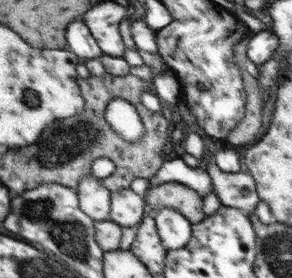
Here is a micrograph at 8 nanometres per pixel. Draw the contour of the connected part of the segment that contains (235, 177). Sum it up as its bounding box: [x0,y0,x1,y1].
[202,151,259,215]

